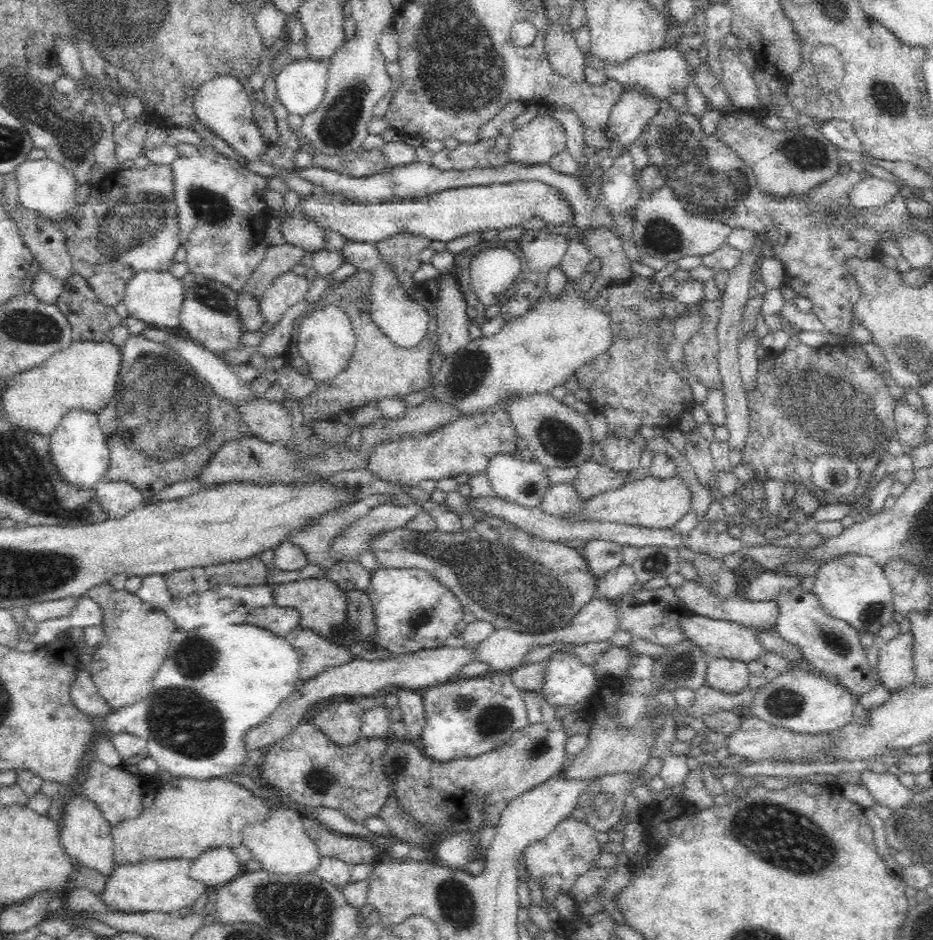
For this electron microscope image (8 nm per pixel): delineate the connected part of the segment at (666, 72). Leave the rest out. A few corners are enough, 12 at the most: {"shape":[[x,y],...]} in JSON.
{"shape":[[676,46],[604,64],[623,88],[666,100],[694,84]]}

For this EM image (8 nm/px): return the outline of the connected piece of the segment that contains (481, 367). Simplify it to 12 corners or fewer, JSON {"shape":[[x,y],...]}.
{"shape":[[565,284],[446,356],[427,398],[472,416],[551,393],[612,346],[608,313]]}

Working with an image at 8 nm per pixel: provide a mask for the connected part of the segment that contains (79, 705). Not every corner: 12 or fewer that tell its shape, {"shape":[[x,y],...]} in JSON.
{"shape":[[90,673],[73,674],[69,697],[93,721],[112,712]]}

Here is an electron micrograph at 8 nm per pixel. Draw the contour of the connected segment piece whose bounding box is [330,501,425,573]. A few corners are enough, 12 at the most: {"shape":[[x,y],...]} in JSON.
{"shape":[[418,501],[370,510],[336,536],[337,562],[379,569],[367,544],[378,533],[406,526],[425,511]]}

